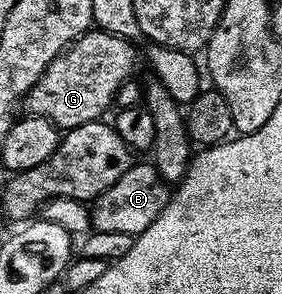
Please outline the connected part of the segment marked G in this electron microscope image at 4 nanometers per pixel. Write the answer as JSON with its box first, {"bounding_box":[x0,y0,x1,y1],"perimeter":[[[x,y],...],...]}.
{"bounding_box":[22,30,136,130],"perimeter":[[[89,30],[73,40],[50,66],[34,82],[22,104],[27,115],[41,116],[61,130],[77,128],[86,122],[101,119],[104,111],[113,107],[118,86],[122,86],[133,75],[136,68],[136,52],[131,39],[114,33]]]}

